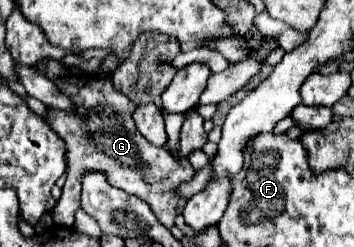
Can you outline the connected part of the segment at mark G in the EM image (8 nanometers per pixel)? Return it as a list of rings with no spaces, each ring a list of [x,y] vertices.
[[[67,72],[57,80],[57,86],[71,98],[75,108],[69,112],[47,108],[45,116],[45,122],[51,126],[51,130],[67,144],[67,182],[63,186],[63,196],[53,210],[55,224],[73,228],[73,216],[81,206],[81,176],[87,172],[101,172],[107,176],[111,186],[145,200],[157,220],[171,230],[175,226],[175,216],[185,206],[185,200],[175,196],[175,186],[189,180],[195,172],[189,160],[177,160],[165,148],[149,144],[137,132],[131,118],[137,104],[113,88],[111,76]]]

